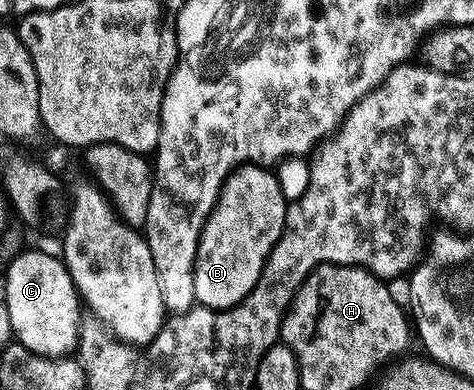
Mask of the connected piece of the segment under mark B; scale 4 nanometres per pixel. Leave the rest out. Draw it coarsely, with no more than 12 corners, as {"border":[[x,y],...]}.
{"border":[[270,168],[225,179],[201,230],[195,297],[225,311],[255,289],[285,228]]}

